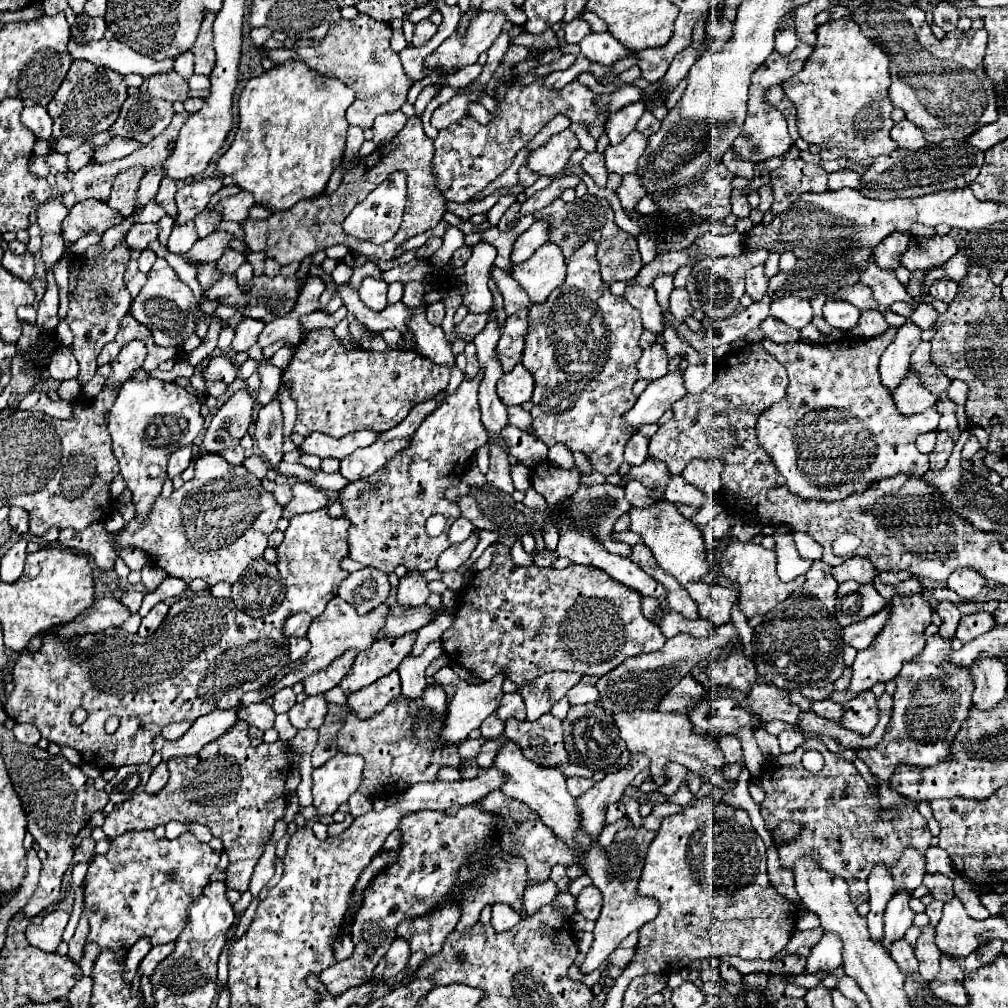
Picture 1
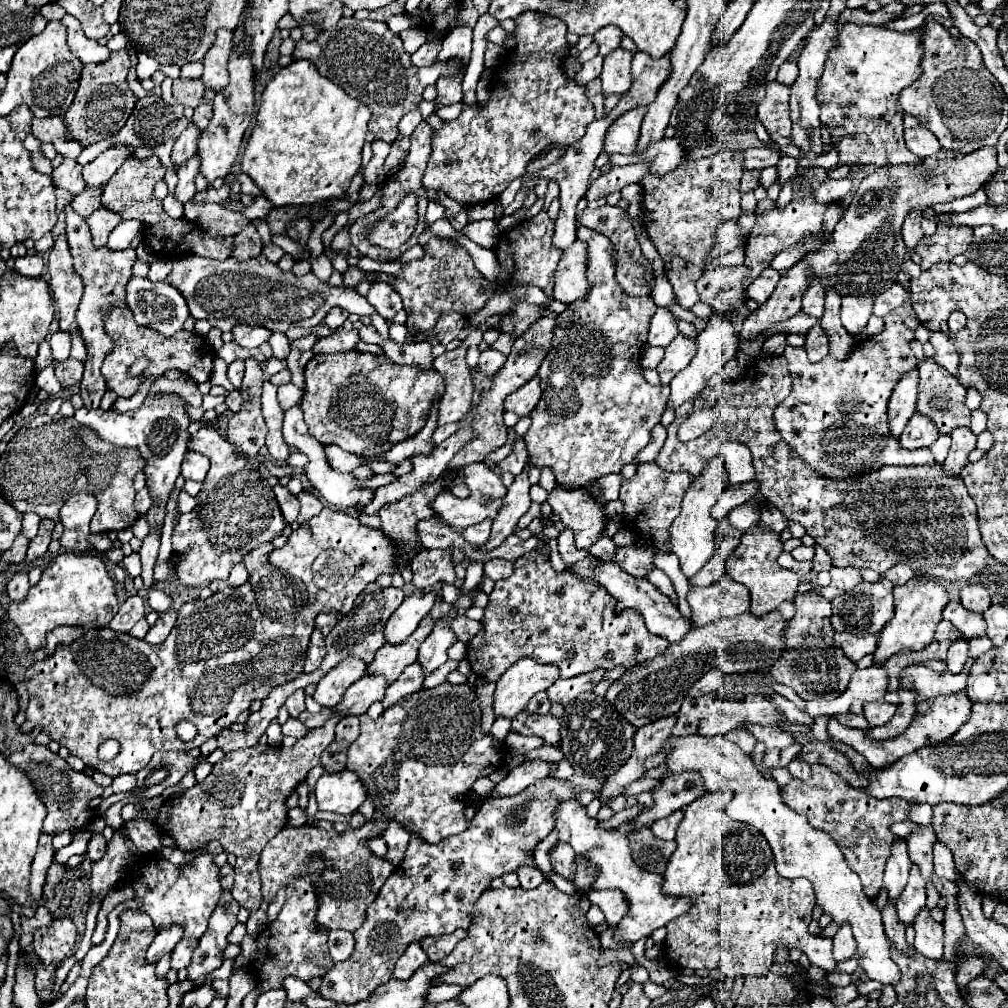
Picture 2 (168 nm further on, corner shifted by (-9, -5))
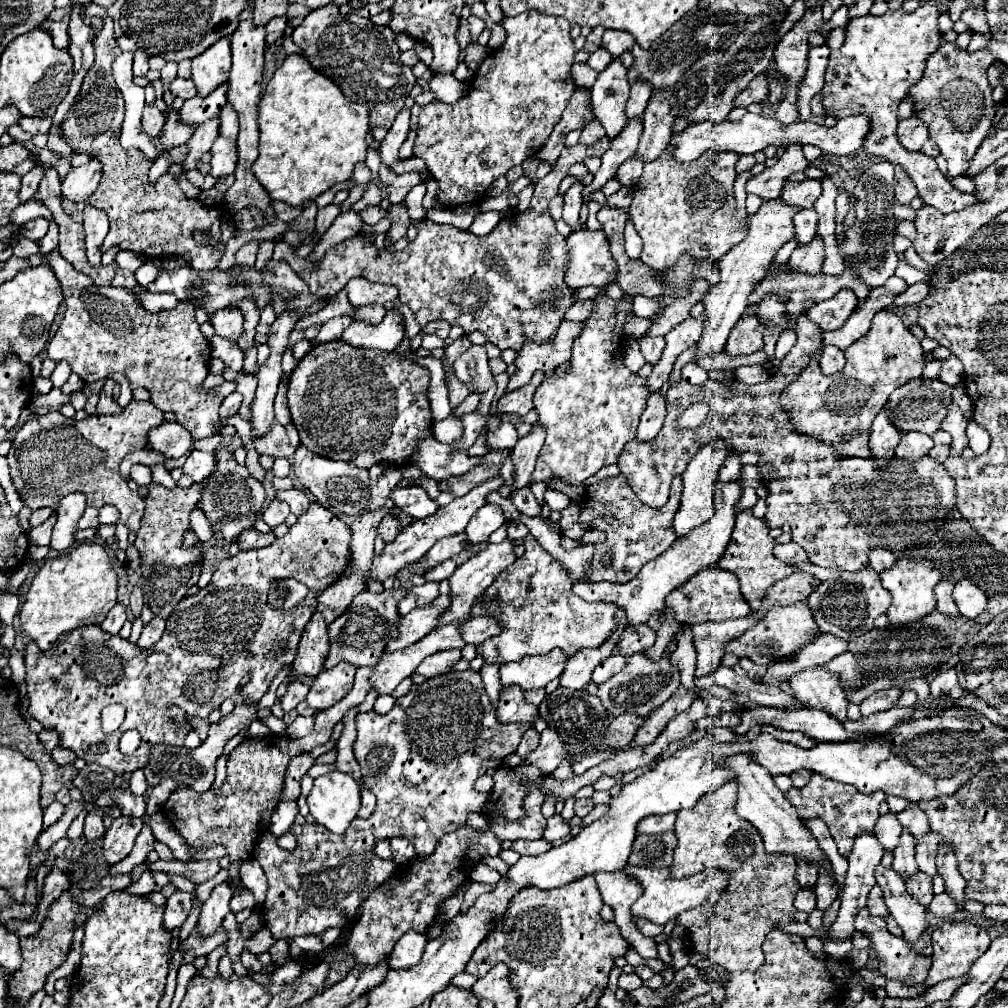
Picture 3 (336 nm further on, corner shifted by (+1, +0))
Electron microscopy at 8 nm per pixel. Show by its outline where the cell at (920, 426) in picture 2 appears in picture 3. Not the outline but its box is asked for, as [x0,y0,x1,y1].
[896,432,934,460]

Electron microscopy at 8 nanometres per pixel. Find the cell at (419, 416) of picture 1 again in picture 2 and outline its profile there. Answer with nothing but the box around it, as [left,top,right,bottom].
[434,329,482,425]

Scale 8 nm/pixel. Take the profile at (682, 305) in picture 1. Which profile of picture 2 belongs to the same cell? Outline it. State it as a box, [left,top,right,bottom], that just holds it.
[640,151,742,309]

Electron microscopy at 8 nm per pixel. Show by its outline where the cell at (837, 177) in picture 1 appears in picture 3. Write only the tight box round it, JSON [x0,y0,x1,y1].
[782,180,822,208]

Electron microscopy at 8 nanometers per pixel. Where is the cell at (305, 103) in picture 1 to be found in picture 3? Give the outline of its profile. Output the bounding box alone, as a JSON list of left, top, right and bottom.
[252,54,370,206]

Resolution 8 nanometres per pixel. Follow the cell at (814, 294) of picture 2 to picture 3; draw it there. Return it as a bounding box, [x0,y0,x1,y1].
[790,236,824,274]

